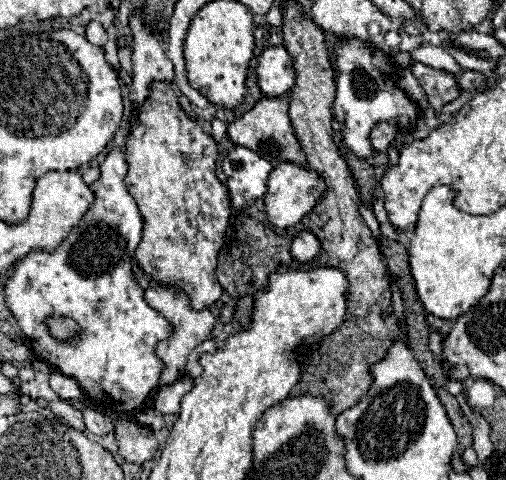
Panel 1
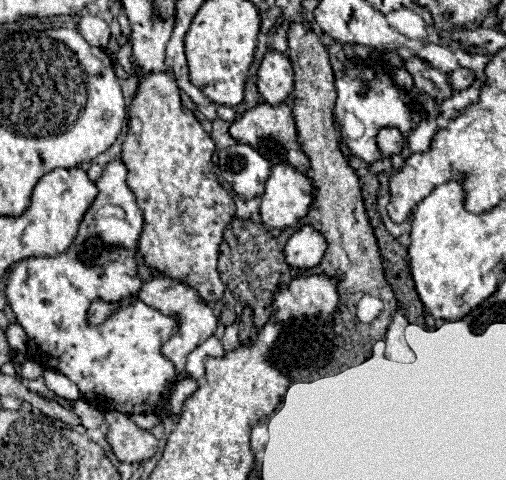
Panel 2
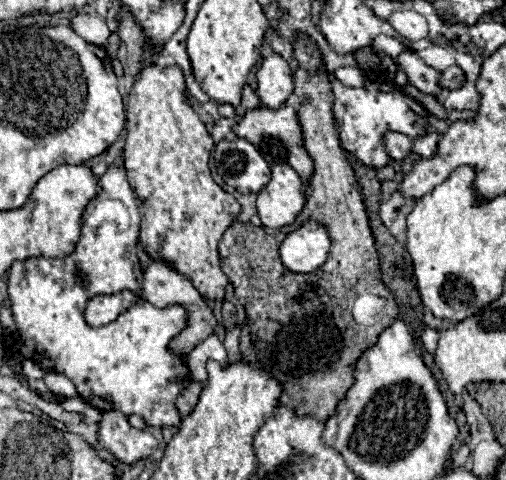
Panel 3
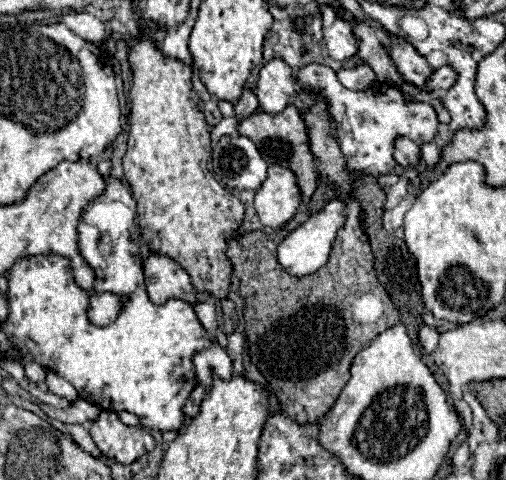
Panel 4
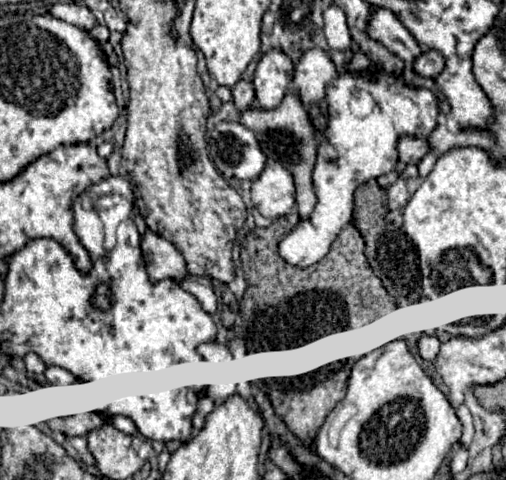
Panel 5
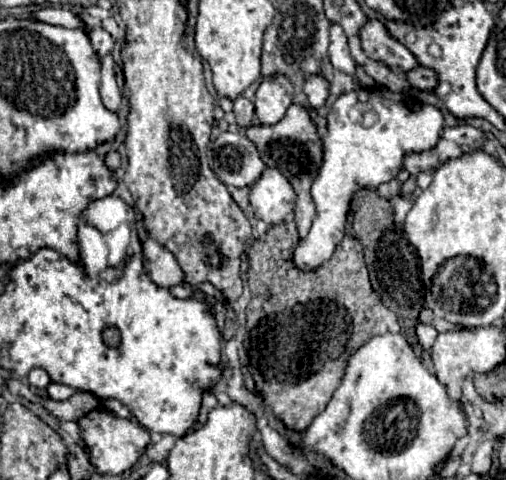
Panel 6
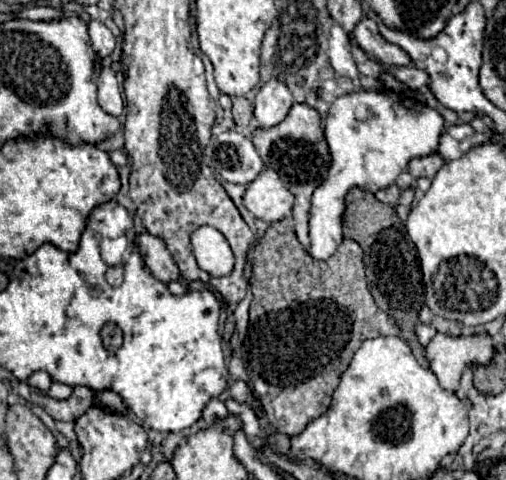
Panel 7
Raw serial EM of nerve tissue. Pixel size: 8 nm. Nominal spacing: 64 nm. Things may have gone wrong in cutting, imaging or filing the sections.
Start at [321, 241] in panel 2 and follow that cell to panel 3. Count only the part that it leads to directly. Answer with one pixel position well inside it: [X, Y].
[304, 251]

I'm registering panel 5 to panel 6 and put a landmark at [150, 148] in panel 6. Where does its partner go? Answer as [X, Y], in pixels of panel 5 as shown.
[148, 134]

